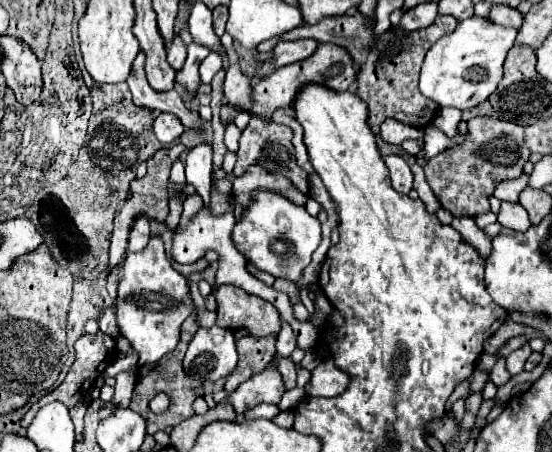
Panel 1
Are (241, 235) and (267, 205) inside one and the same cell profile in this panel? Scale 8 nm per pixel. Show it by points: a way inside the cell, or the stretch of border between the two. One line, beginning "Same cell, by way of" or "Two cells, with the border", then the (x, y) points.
Same cell, by way of (245, 221)

